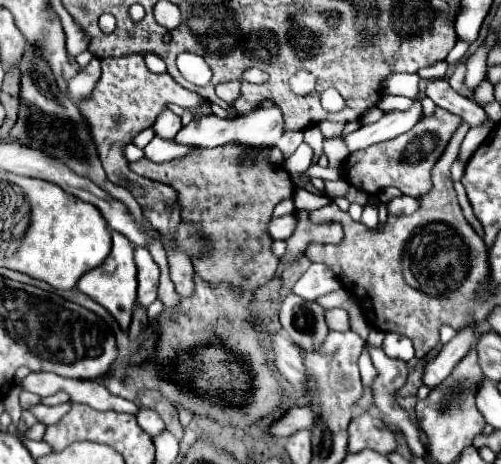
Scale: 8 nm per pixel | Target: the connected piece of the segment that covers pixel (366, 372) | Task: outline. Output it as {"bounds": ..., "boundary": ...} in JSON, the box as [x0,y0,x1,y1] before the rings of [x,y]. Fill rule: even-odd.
{"bounds":[358,347,376,385],"boundary":[[[364,347],[362,355],[360,355],[360,359],[358,359],[358,365],[360,365],[362,381],[370,385],[370,383],[374,381],[374,377],[376,377],[376,371],[374,371],[374,365],[372,365],[372,361],[370,361],[370,355],[368,355],[368,349],[366,349],[366,347]]]}

